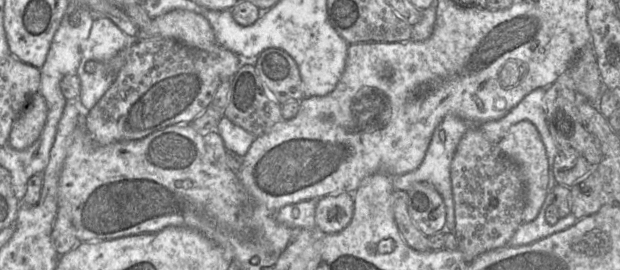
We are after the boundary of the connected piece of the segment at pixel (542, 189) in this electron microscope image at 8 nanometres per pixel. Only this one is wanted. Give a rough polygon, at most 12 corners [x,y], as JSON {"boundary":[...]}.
{"boundary":[[513,125],[499,149],[519,167],[524,223],[548,193],[548,160],[536,127]]}

